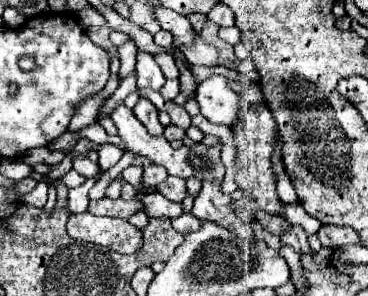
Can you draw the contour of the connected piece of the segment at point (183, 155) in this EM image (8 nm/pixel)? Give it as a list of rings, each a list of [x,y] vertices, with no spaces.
[[[124,101],[116,105],[116,109],[112,111],[110,117],[112,117],[112,121],[114,121],[116,129],[118,129],[118,135],[122,137],[122,141],[126,143],[126,147],[128,147],[130,151],[134,151],[134,153],[138,153],[138,155],[144,155],[144,157],[148,157],[150,161],[154,161],[154,163],[166,167],[166,171],[168,171],[170,175],[176,175],[176,177],[182,177],[182,179],[194,175],[194,177],[198,177],[198,179],[202,179],[202,181],[222,181],[222,177],[224,177],[224,165],[222,165],[222,161],[220,161],[220,147],[222,147],[222,145],[206,147],[206,145],[202,145],[202,143],[196,143],[196,145],[192,145],[192,147],[184,147],[184,145],[182,145],[182,147],[174,149],[174,147],[164,139],[164,135],[150,135],[150,133],[146,133],[144,125],[134,117],[132,109],[128,109],[128,107],[124,105]]]

